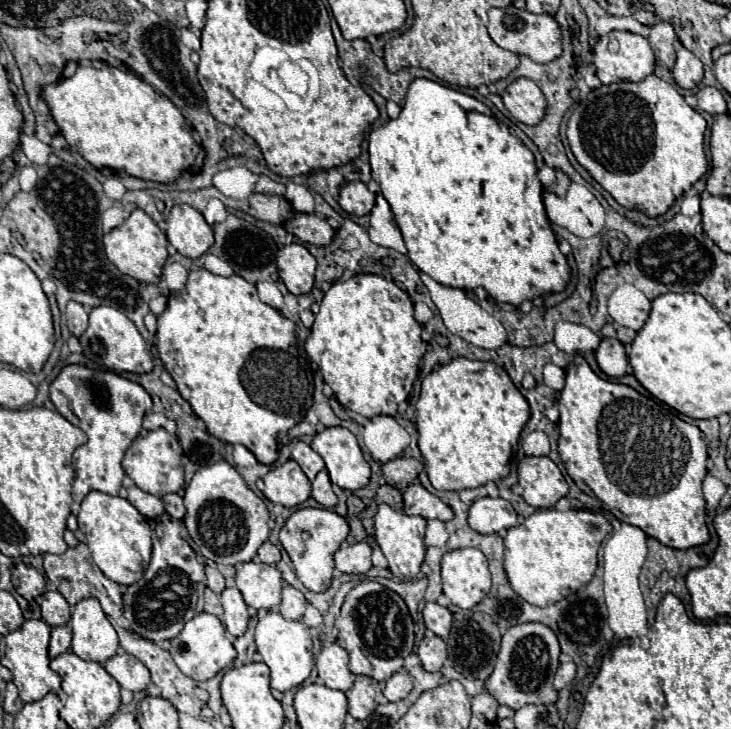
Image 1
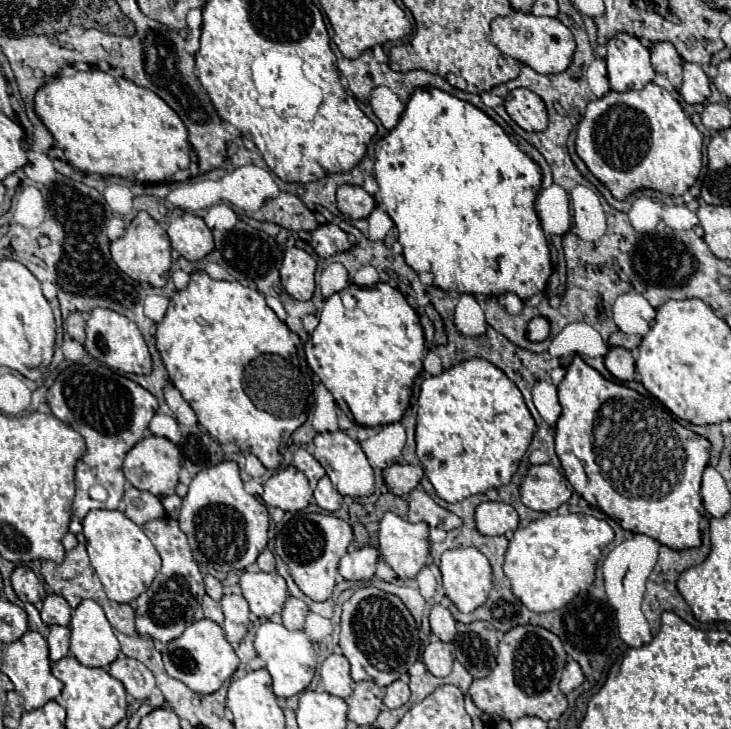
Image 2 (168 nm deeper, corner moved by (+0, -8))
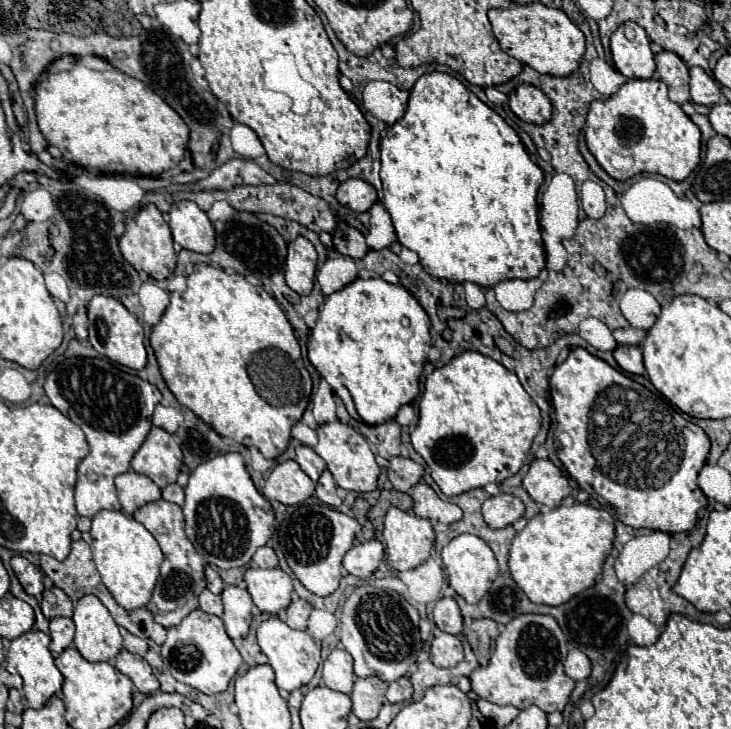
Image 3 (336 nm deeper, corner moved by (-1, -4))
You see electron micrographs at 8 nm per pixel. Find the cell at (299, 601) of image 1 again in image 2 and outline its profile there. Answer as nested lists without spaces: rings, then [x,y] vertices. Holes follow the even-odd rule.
[[[290,596],[290,598],[286,600],[284,610],[282,610],[282,624],[284,624],[288,630],[302,630],[302,628],[304,628],[306,614],[308,614],[308,606],[306,606],[302,600]]]

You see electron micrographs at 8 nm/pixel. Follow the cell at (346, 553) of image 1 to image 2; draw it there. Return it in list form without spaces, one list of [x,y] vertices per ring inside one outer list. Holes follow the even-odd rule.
[[[364,546],[344,554],[338,570],[346,580],[352,580],[352,582],[370,580],[376,572],[376,562],[378,562],[378,550],[372,546]]]

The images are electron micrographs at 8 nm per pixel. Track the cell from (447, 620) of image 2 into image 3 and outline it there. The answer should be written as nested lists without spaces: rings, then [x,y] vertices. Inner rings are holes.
[[[441,598],[437,604],[435,604],[435,610],[433,610],[433,620],[435,620],[435,626],[447,634],[461,634],[463,630],[463,618],[461,618],[461,612],[459,612],[459,606],[453,598]]]

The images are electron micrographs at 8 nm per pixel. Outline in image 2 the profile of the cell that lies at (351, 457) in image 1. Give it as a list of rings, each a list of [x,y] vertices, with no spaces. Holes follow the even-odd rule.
[[[322,432],[316,434],[314,438],[314,458],[320,462],[320,466],[326,470],[328,478],[332,480],[332,486],[342,494],[342,496],[370,496],[374,492],[374,470],[368,464],[368,458],[360,444],[352,440],[346,432]]]

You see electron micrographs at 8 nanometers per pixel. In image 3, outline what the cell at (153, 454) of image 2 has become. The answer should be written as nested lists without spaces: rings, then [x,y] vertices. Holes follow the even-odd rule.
[[[153,426],[143,446],[131,460],[131,470],[151,478],[161,490],[173,484],[181,472],[183,454],[175,436]]]

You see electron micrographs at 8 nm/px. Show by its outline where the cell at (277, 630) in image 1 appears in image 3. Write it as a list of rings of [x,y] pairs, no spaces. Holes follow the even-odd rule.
[[[269,618],[261,622],[261,626],[257,628],[257,642],[261,652],[269,658],[269,666],[275,670],[275,682],[279,690],[293,692],[305,686],[313,678],[321,660],[321,648],[315,644],[315,640],[307,632],[293,630],[279,618]]]

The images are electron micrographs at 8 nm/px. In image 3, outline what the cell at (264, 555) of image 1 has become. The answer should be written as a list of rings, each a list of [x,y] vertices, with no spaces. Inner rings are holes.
[[[261,546],[261,548],[255,552],[253,562],[255,562],[259,568],[277,568],[277,556],[275,556],[275,552],[273,552],[269,546]]]

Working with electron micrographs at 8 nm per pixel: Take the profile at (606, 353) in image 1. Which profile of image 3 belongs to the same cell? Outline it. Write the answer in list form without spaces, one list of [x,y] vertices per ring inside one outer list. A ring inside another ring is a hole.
[[[617,346],[613,350],[613,356],[625,372],[629,372],[629,374],[643,374],[645,372],[643,356],[637,346]]]

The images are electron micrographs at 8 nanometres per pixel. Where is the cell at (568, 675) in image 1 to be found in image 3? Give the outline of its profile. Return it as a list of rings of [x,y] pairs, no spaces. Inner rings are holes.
[[[573,648],[565,660],[565,674],[571,678],[571,680],[585,680],[589,674],[591,674],[591,662],[589,658]]]

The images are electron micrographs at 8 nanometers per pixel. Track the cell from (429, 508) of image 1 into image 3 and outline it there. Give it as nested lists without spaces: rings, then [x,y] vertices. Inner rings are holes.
[[[417,484],[409,490],[409,496],[413,498],[413,512],[419,518],[427,518],[427,520],[437,520],[443,524],[453,524],[457,520],[461,520],[463,512],[459,506],[441,500],[435,490],[427,484]]]

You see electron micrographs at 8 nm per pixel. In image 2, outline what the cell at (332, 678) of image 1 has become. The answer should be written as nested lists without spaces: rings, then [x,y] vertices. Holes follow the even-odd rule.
[[[330,654],[322,662],[320,682],[328,694],[334,694],[338,698],[348,698],[354,688],[354,680],[350,678],[348,660],[342,654]]]

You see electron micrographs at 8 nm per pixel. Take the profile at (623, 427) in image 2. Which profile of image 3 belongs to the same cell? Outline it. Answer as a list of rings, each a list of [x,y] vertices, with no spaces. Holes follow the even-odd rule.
[[[583,348],[571,350],[567,360],[553,368],[549,390],[557,416],[555,450],[571,478],[575,470],[585,472],[587,484],[617,508],[623,514],[623,524],[631,528],[649,528],[669,534],[695,528],[699,508],[707,506],[707,498],[697,486],[697,476],[709,454],[709,438],[697,424],[673,412],[677,408],[671,406],[665,396],[647,390]]]

